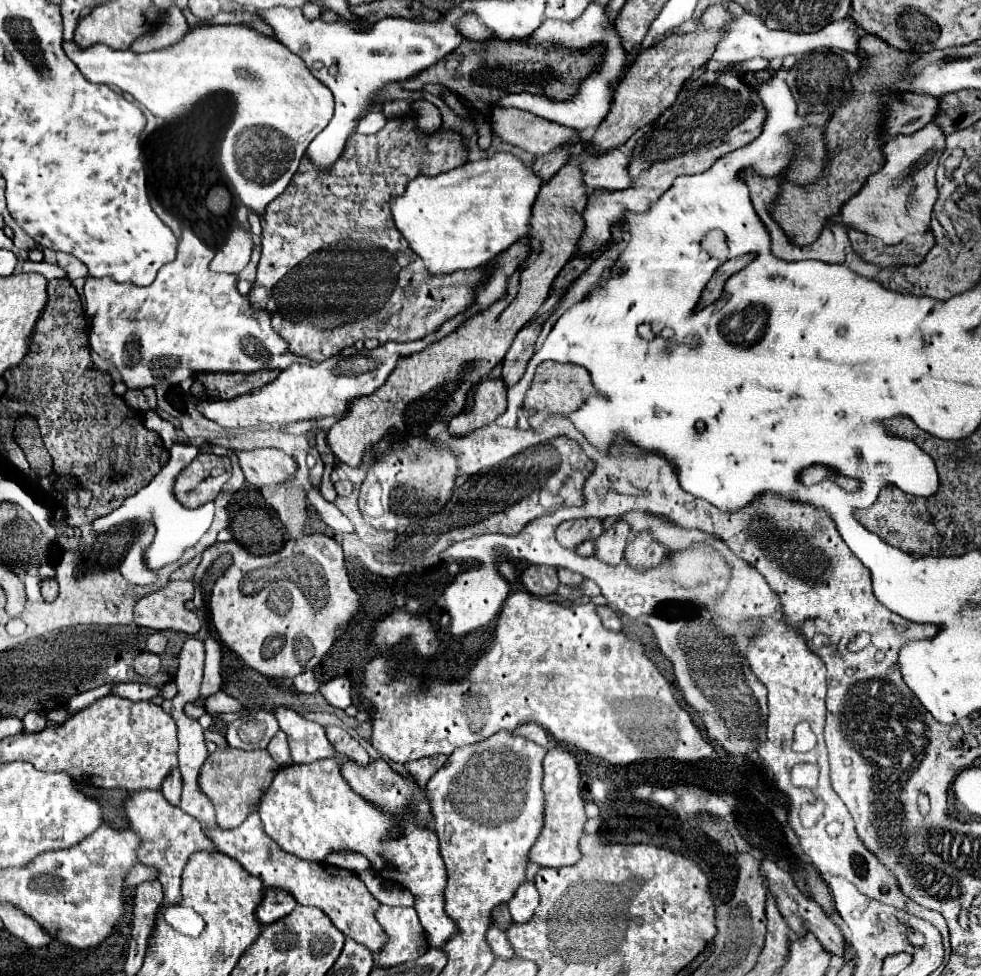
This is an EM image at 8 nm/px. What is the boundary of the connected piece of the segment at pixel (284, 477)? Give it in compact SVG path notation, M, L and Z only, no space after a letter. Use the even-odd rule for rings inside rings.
M278 449L242 451L238 453L238 459L246 481L256 487L286 483L298 471L296 461Z

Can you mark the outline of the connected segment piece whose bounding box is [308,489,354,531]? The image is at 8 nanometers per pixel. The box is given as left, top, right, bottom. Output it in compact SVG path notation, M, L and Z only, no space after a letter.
M310 489L310 491L308 491L308 501L310 501L310 505L320 513L322 521L324 521L326 525L330 525L334 531L354 531L354 527L352 527L352 523L348 521L348 517L344 517L342 511L334 507L334 503L328 503L328 501L320 495L318 489Z

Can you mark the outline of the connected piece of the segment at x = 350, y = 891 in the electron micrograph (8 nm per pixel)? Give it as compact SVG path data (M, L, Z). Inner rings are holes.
M250 813L244 825L236 829L228 831L214 827L204 833L214 841L220 853L236 859L252 877L260 877L264 889L276 887L290 893L298 905L318 907L330 917L338 931L342 931L356 943L368 947L374 957L376 951L380 951L380 947L384 945L384 939L388 939L388 935L384 935L384 929L380 927L380 923L376 923L374 917L376 907L380 907L380 901L366 889L366 885L358 879L356 873L328 863L308 863L296 855L280 851L280 847L268 835L264 835L264 827L260 823L258 813Z

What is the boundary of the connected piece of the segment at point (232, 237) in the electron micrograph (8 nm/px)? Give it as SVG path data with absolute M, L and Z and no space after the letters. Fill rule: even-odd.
M234 227L228 233L226 241L228 243L222 249L218 249L210 267L212 267L214 273L234 273L234 275L238 275L250 261L250 253L252 253L252 247L254 247L252 235L246 233L240 227Z

